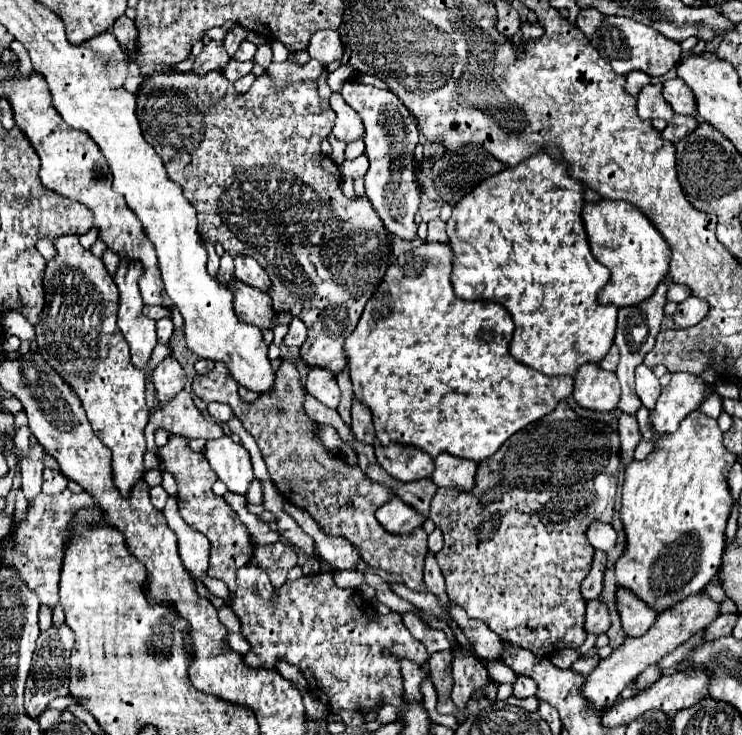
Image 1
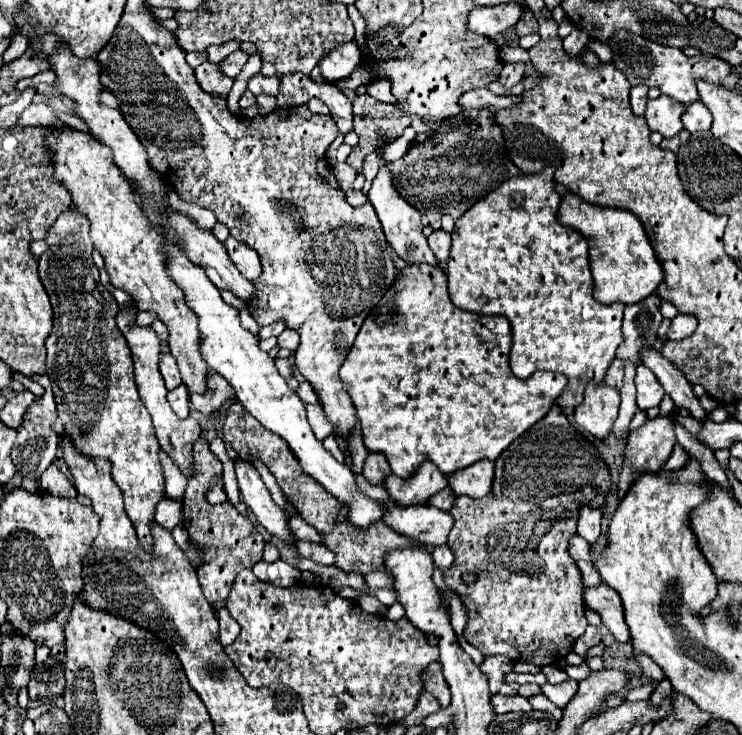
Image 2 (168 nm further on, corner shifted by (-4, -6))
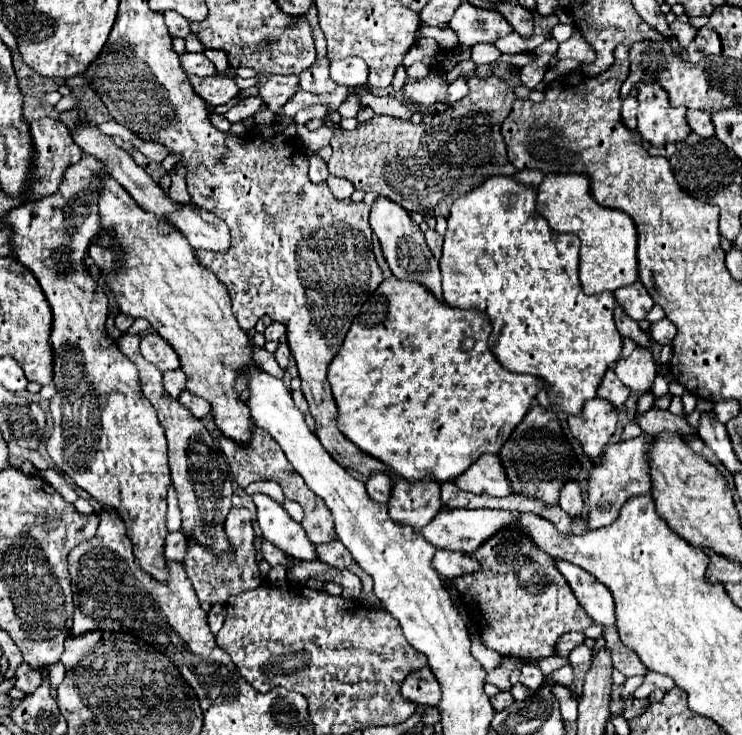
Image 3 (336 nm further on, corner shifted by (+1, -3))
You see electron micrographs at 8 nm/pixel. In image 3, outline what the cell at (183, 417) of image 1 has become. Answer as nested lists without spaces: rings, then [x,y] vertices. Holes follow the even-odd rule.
[[[177,368],[177,370],[163,372],[163,380],[165,380],[167,392],[169,392],[173,398],[179,398],[179,392],[185,388],[187,376],[185,376],[185,372],[183,372],[181,368]]]

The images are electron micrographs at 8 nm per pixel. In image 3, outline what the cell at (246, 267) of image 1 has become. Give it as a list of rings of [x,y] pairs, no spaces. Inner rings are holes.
[[[179,204],[179,208],[169,214],[169,222],[189,240],[193,248],[225,252],[231,240],[227,224],[195,204]]]

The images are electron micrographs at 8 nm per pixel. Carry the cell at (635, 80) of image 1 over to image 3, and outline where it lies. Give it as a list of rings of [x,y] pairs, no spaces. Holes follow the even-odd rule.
[[[627,96],[623,100],[623,108],[621,108],[621,122],[631,130],[635,130],[635,126],[637,126],[635,114],[637,114],[637,100],[633,96]]]

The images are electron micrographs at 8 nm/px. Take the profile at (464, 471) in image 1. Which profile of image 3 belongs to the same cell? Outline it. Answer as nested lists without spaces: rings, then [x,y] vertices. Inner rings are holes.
[[[483,454],[479,460],[463,472],[463,476],[455,478],[455,484],[461,490],[473,492],[473,494],[489,494],[489,496],[509,496],[511,484],[503,470],[503,462],[499,454]]]

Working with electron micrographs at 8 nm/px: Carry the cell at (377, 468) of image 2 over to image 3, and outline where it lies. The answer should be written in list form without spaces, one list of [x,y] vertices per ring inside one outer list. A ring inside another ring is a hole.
[[[377,474],[375,478],[369,478],[365,486],[367,486],[367,494],[375,502],[379,502],[379,504],[387,504],[389,502],[389,498],[391,498],[391,486],[393,486],[393,482],[391,482],[389,476]]]

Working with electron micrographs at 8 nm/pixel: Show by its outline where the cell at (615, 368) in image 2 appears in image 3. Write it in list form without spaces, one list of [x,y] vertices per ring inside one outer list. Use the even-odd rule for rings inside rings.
[[[609,368],[607,374],[603,376],[603,382],[601,382],[599,390],[597,390],[597,396],[603,398],[603,400],[607,400],[607,402],[611,402],[615,408],[619,408],[619,406],[625,404],[625,400],[629,398],[629,394],[631,394],[631,390]]]

